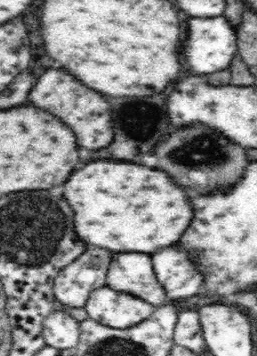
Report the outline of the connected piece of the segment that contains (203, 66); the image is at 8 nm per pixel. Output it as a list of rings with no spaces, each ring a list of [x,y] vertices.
[[[225,16],[215,19],[185,21],[187,37],[183,39],[181,55],[193,73],[215,73],[229,68],[231,55],[236,51],[236,33]]]

